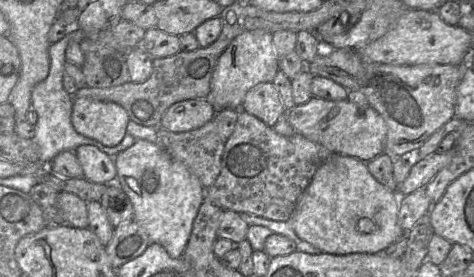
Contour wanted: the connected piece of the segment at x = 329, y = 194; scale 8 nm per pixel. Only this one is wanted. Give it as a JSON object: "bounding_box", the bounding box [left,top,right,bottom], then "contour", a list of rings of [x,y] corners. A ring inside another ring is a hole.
{"bounding_box":[289,153,407,254],"contour":[[[332,153],[315,172],[289,222],[300,239],[322,253],[376,254],[407,233],[399,224],[399,200],[397,192],[390,191],[372,176],[367,163],[351,156]]]}

